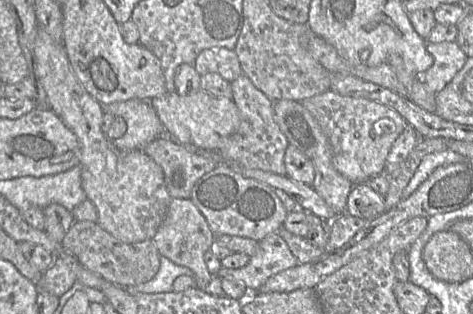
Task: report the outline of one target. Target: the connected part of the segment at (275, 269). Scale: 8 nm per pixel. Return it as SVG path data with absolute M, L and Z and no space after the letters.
M274 232L258 242L256 253L250 258L248 264L239 269L221 268L217 276L221 279L242 281L248 291L257 291L270 277L299 264L297 258L292 254L286 241L279 232Z

